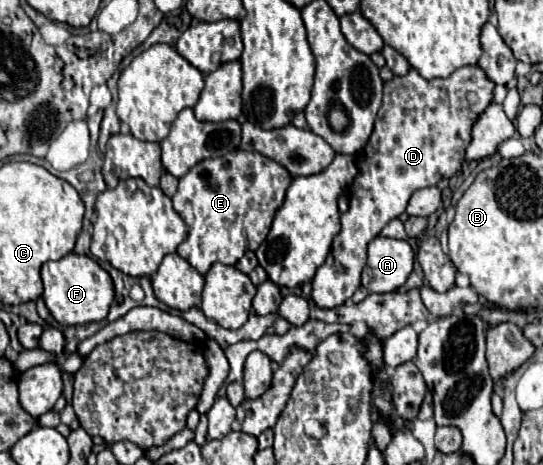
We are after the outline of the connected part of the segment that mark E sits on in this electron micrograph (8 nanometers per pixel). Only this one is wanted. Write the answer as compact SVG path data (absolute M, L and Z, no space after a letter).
M233 150L225 158L207 158L179 178L179 190L171 198L175 212L189 228L177 254L185 258L201 276L219 262L233 266L245 250L257 250L269 234L271 222L283 206L291 176L275 160L259 152Z

